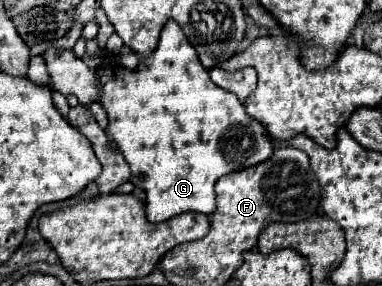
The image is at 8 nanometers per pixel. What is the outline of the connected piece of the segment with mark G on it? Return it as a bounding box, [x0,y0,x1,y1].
[97,21,273,223]

